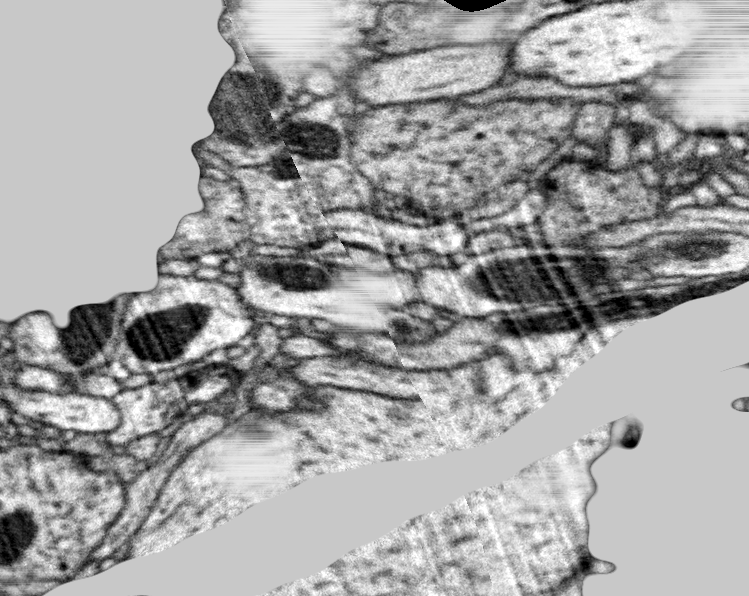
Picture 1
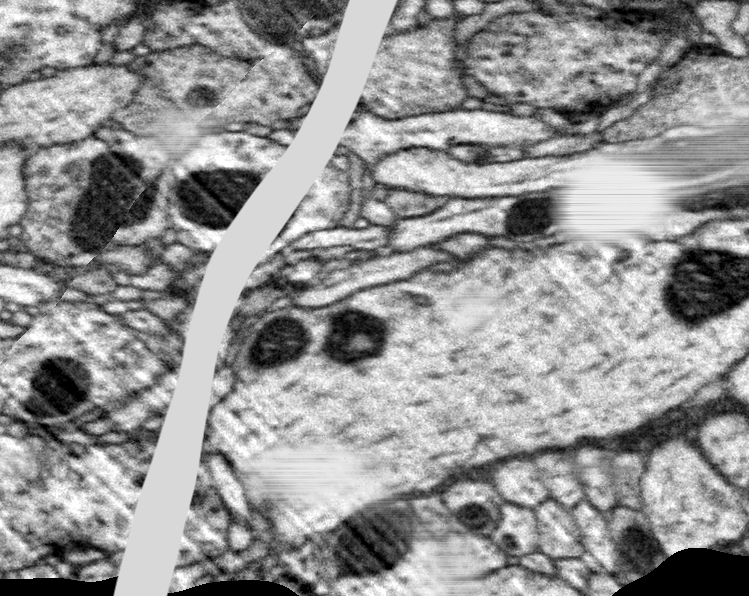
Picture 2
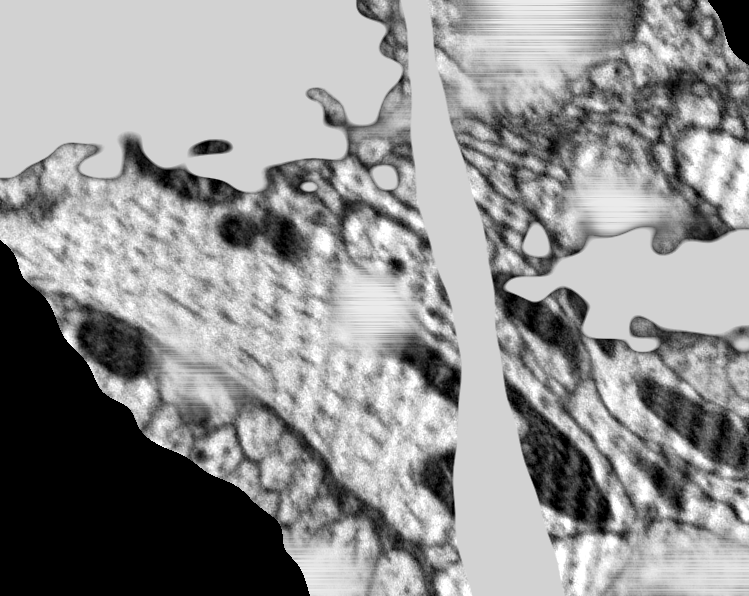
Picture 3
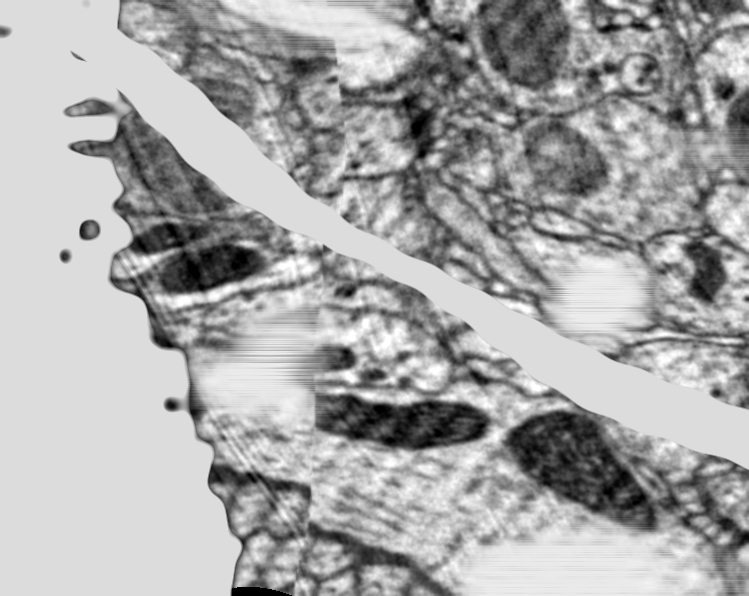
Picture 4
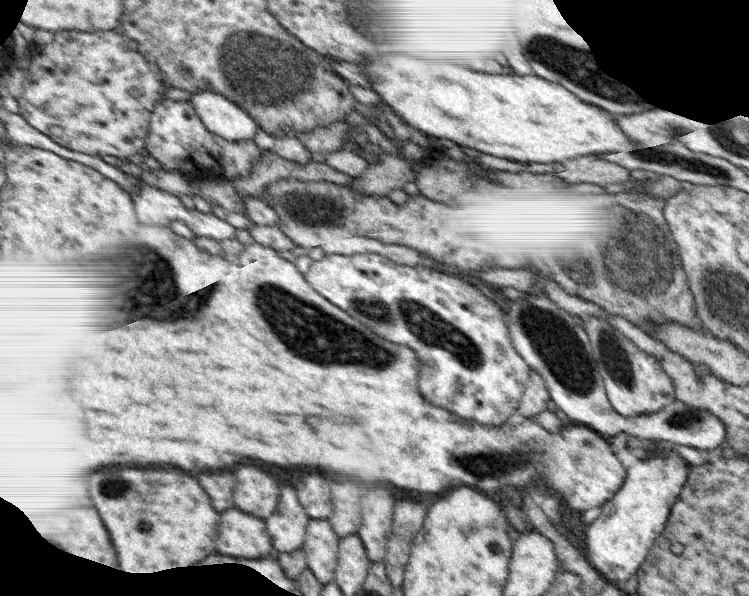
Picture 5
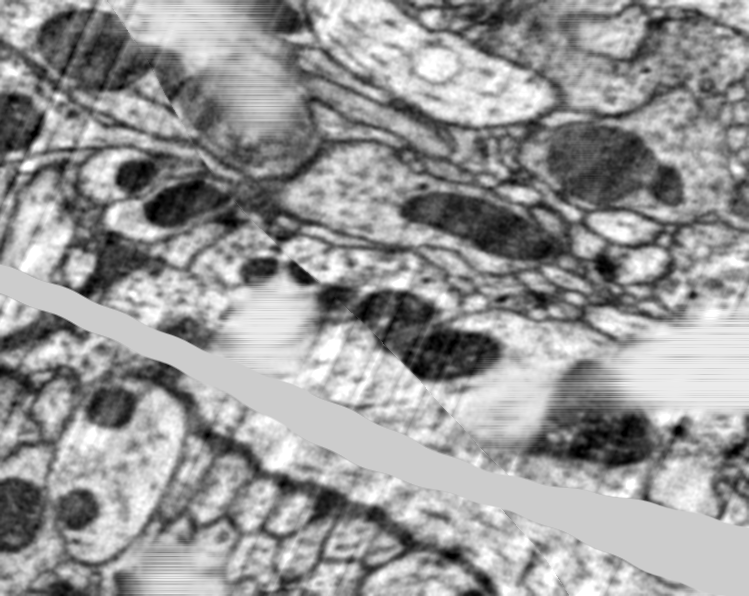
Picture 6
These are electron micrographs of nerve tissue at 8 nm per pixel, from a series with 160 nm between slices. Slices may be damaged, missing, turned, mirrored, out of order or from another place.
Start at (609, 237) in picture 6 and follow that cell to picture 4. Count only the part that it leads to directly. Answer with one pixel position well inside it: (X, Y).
(551, 223)

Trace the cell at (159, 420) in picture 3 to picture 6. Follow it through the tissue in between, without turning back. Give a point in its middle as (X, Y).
(332, 585)

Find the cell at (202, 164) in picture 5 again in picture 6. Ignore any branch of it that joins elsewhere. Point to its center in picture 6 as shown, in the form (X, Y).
(623, 265)

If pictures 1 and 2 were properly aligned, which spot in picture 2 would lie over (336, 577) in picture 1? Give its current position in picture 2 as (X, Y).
(425, 397)

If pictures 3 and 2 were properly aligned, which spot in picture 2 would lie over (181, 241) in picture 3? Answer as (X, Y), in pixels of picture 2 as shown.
(321, 401)

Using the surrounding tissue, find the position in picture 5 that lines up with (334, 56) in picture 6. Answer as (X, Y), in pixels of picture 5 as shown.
(531, 154)

